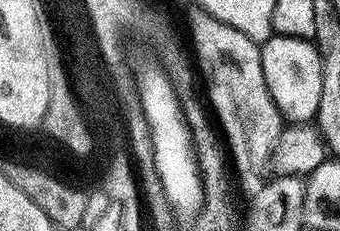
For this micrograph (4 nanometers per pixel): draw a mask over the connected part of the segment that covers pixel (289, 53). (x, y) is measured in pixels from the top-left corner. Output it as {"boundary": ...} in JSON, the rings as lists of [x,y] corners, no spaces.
{"boundary":[[[273,37],[263,44],[264,72],[266,85],[270,85],[270,93],[278,105],[285,120],[293,124],[311,124],[319,111],[319,101],[322,98],[322,57],[315,42],[307,39],[281,39]]]}

